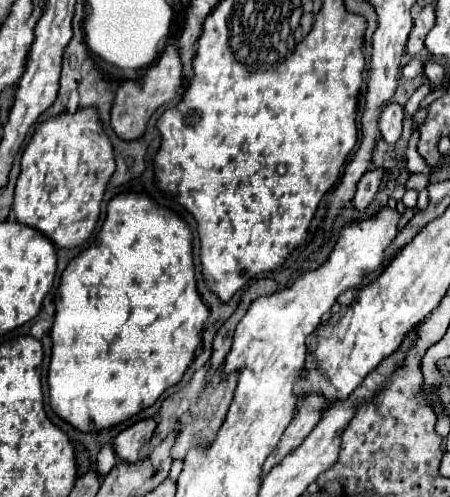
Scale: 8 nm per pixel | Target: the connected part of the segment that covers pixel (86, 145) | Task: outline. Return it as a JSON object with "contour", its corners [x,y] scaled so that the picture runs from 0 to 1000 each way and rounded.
{"contour":[[[176,217],[167,229],[140,225],[104,237],[78,258],[47,314],[47,350],[29,402],[33,439],[82,459],[122,495],[176,495],[202,475],[220,443],[224,398],[251,346],[251,294],[224,254],[216,217]]]}

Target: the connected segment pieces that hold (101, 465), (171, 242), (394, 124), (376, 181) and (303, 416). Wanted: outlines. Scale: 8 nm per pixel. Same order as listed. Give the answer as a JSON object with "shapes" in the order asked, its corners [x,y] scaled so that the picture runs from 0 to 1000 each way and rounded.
{"shapes":[[[[233,893],[216,918],[216,934],[211,934],[211,946],[233,958],[251,938],[260,934],[260,918],[251,913],[251,893]]],[[[309,386],[256,390],[238,414],[238,439],[229,447],[224,467],[216,471],[216,487],[202,491],[198,499],[189,499],[176,515],[167,515],[149,531],[149,539],[136,555],[136,571],[122,592],[122,644],[118,644],[118,660],[113,660],[118,716],[113,716],[113,732],[109,732],[109,757],[104,757],[109,805],[113,805],[118,829],[127,837],[136,837],[144,849],[153,849],[158,857],[167,857],[171,865],[198,869],[198,865],[229,865],[229,861],[269,853],[282,841],[331,821],[376,777],[393,773],[407,761],[416,736],[429,724],[433,700],[447,692],[447,672],[451,672],[460,640],[464,640],[464,620],[451,612],[451,604],[438,588],[438,567],[433,567],[429,467],[424,467],[420,451],[384,423],[353,414],[331,390],[309,390]]],[[[864,205],[842,237],[842,262],[851,282],[860,282],[864,290],[882,286],[882,278],[891,274],[891,258],[896,258],[896,213]]],[[[824,338],[824,342],[816,342],[807,350],[807,358],[793,370],[793,386],[784,394],[784,406],[789,406],[789,414],[798,423],[811,423],[829,406],[851,354],[856,354],[856,342],[851,338]]],[[[687,793],[678,801],[678,809],[660,825],[651,849],[638,857],[633,873],[624,877],[624,889],[616,893],[616,901],[589,926],[584,954],[593,954],[607,938],[616,938],[647,905],[656,905],[678,885],[678,877],[704,857],[709,841],[713,841],[713,817],[718,813],[722,813],[722,801],[713,793]]]]}

